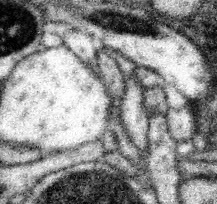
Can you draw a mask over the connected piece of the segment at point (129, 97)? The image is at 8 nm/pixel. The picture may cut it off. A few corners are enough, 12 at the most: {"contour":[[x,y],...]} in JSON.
{"contour":[[99,47],[117,61],[125,81],[119,120],[139,153],[148,158],[147,90],[137,65],[121,52]]}

